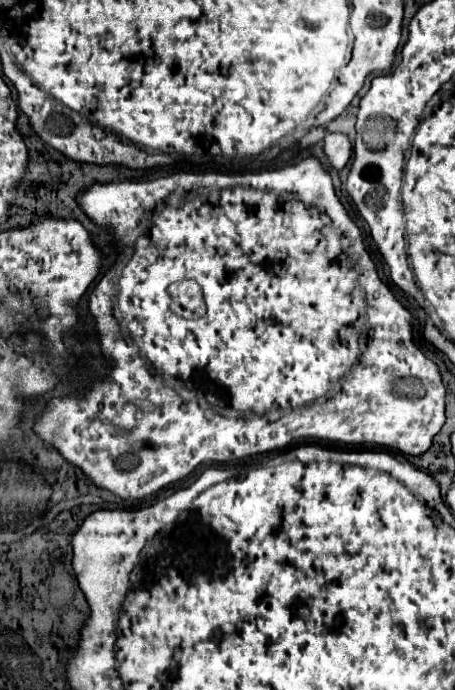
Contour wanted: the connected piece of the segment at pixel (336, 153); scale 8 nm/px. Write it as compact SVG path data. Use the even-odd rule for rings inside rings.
M328 134L324 138L324 152L328 156L328 162L334 170L342 170L346 166L346 162L350 160L352 154L352 146L348 136L344 134Z

